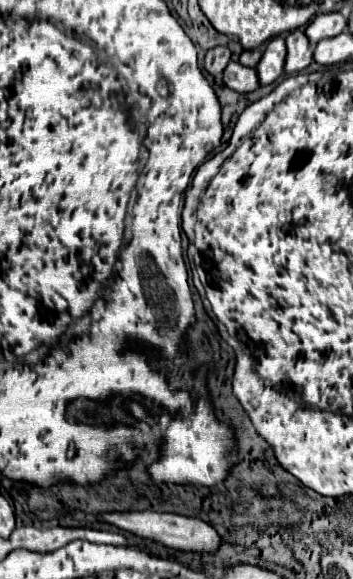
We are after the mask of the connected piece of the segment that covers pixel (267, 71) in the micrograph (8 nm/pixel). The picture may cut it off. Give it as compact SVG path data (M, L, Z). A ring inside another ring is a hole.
M276 36L270 40L260 64L256 66L258 78L262 86L272 84L284 74L284 64L286 64L286 40L282 36Z

